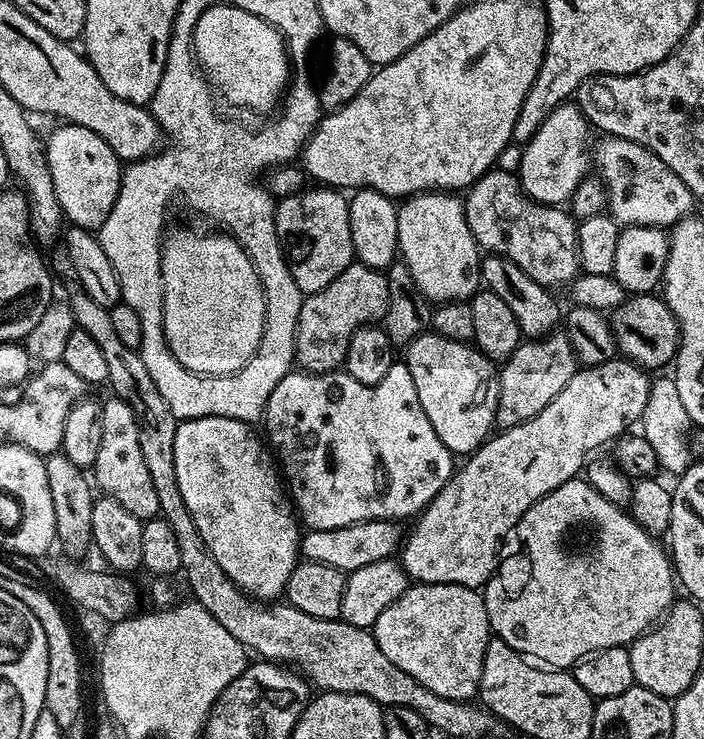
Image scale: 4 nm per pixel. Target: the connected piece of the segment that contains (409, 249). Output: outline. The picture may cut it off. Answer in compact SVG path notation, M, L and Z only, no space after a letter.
M433 191L407 197L397 207L396 217L399 255L425 301L436 304L468 302L481 291L482 249L470 234L464 217L464 201L459 195L451 191Z

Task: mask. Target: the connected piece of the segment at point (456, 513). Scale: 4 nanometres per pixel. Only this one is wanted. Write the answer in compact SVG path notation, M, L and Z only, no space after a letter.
M617 358L610 362L602 362L598 366L590 366L589 368L581 367L572 377L570 382L566 382L566 386L557 396L553 398L538 414L534 414L534 418L523 420L521 424L515 424L509 428L497 431L495 434L489 435L488 439L467 457L468 460L464 465L457 467L453 476L446 482L446 486L442 486L442 490L436 497L425 506L424 511L415 517L416 525L412 528L412 533L407 533L406 539L403 541L402 547L398 552L398 560L405 572L413 581L421 584L461 584L467 588L479 589L487 584L488 579L498 567L498 555L496 551L500 548L500 539L509 531L515 529L517 522L522 518L522 514L526 510L530 510L530 506L534 506L534 502L538 502L546 494L550 494L550 490L558 490L558 486L562 486L562 482L567 480L575 480L581 475L582 469L585 467L586 461L593 455L595 448L600 448L603 444L615 441L617 438L625 435L629 431L631 424L635 425L639 421L640 416L644 412L646 406L646 398L650 394L650 376L645 369L633 364L631 360Z

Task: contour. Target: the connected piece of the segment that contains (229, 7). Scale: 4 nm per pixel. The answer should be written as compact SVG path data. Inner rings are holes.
M214 2L194 26L192 46L204 79L230 103L256 112L268 112L281 103L290 84L290 57L284 37L270 22L230 2Z

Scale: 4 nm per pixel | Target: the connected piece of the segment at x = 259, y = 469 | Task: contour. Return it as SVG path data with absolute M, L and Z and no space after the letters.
M217 416L179 421L174 434L174 470L178 474L178 490L182 490L182 499L186 501L186 510L190 510L190 518L194 518L194 526L198 526L198 534L202 534L202 542L206 542L210 554L214 554L218 566L222 566L222 570L226 570L228 577L249 596L261 602L272 602L285 595L290 582L290 574L296 569L297 563L301 559L300 537L302 528L298 523L298 516L294 511L289 493L286 491L285 481L274 463L273 453L266 447L265 441L261 437L260 441L248 428L251 427L243 420L218 418Z

